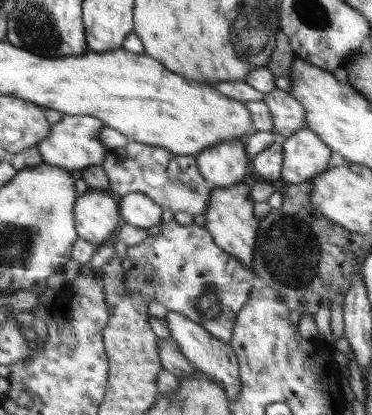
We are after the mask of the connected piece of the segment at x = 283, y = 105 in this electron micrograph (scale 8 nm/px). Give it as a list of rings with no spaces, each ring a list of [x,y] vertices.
[[[274,89],[265,93],[263,100],[270,110],[272,132],[280,139],[290,137],[298,130],[306,128],[304,106],[289,91]]]

